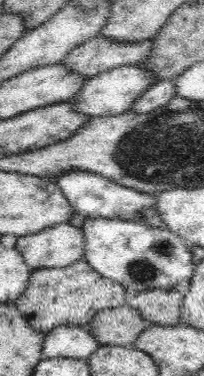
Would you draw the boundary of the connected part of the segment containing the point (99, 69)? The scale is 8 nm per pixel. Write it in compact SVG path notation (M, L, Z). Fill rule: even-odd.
M105 36L93 37L75 47L63 59L65 68L91 78L127 64L141 64L149 56L153 38L138 42L113 40Z

